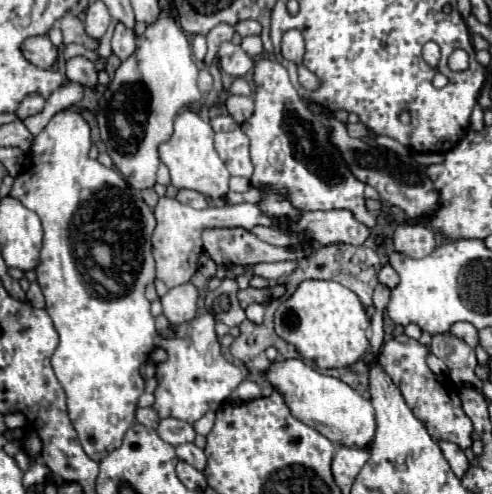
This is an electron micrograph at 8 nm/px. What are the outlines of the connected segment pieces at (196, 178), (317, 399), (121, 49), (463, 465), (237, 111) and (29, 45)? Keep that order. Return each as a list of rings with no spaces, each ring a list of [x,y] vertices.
[[[186,110],[174,118],[174,132],[172,132],[170,140],[166,140],[166,142],[162,142],[162,146],[158,146],[158,152],[160,152],[160,160],[170,170],[172,184],[178,190],[190,188],[190,190],[206,194],[212,200],[218,200],[224,194],[228,194],[230,172],[226,170],[226,164],[214,150],[214,130],[196,112]]]
[[[300,358],[270,362],[266,370],[266,380],[284,396],[284,402],[294,418],[318,430],[334,444],[366,448],[372,442],[376,432],[374,408],[368,398],[352,390],[342,380],[316,372],[312,366],[304,364]]]
[[[116,24],[114,28],[114,36],[112,36],[112,50],[120,60],[126,60],[130,54],[134,54],[136,50],[136,36],[130,28],[126,28],[124,24]]]
[[[438,442],[438,446],[440,446],[440,450],[444,452],[444,456],[446,456],[450,468],[452,468],[452,472],[454,472],[458,478],[462,478],[464,472],[468,470],[468,460],[466,460],[466,456],[464,456],[464,450],[462,450],[460,446],[452,444],[452,442]]]
[[[230,96],[230,98],[226,100],[226,108],[228,108],[230,116],[232,116],[238,124],[242,124],[242,122],[246,122],[246,120],[252,116],[252,112],[254,112],[254,98],[252,98],[252,96]]]
[[[34,36],[34,38],[28,38],[24,44],[22,44],[22,50],[24,50],[24,56],[38,68],[52,68],[54,62],[58,60],[58,48],[50,42],[48,36]]]

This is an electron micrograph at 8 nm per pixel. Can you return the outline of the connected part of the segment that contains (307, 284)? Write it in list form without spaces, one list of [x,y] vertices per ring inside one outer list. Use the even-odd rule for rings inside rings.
[[[304,280],[298,286],[298,290],[278,306],[274,324],[276,324],[276,334],[284,338],[288,344],[294,344],[300,356],[304,360],[314,362],[318,368],[346,368],[356,364],[368,352],[366,330],[370,322],[366,316],[366,308],[362,306],[360,298],[352,290],[332,280]]]

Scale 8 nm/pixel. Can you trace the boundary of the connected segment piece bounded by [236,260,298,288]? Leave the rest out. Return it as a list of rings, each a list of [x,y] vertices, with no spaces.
[[[296,260],[272,262],[272,264],[260,262],[260,264],[254,264],[254,266],[244,266],[244,274],[236,276],[236,282],[238,282],[240,288],[246,288],[254,276],[262,276],[262,278],[266,278],[266,280],[284,280],[284,278],[290,276],[296,268],[298,268],[298,262],[296,262]]]

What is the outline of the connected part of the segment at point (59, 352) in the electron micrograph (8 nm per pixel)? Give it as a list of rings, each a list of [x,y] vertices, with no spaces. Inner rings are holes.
[[[60,110],[30,146],[30,166],[16,176],[10,196],[18,198],[28,210],[36,212],[44,228],[38,284],[46,298],[46,312],[60,334],[60,344],[52,356],[52,368],[68,396],[68,414],[78,432],[78,440],[90,460],[100,462],[122,444],[126,430],[134,424],[138,398],[144,392],[140,366],[154,350],[156,324],[144,290],[154,282],[152,232],[154,212],[146,206],[140,192],[132,192],[122,174],[114,168],[90,160],[90,126],[76,110]]]

